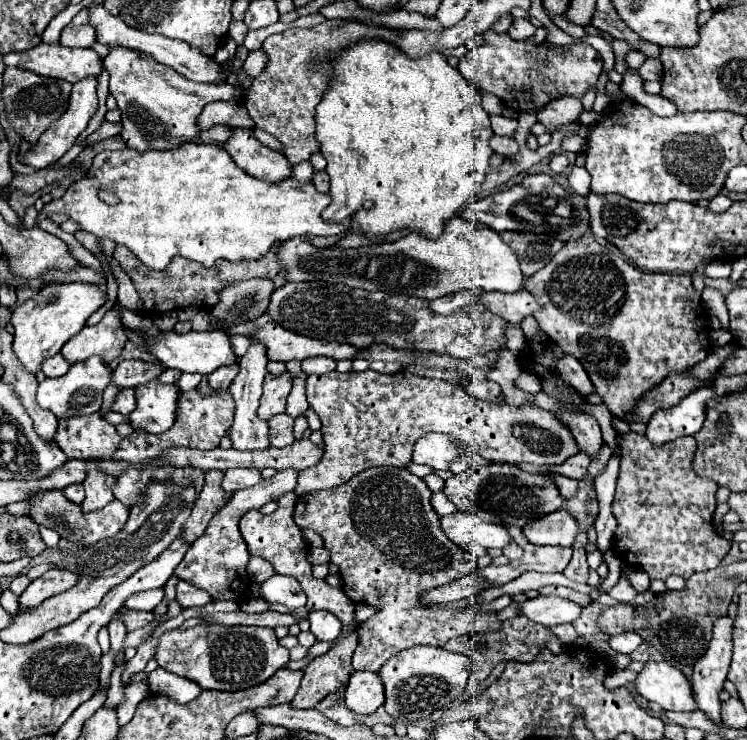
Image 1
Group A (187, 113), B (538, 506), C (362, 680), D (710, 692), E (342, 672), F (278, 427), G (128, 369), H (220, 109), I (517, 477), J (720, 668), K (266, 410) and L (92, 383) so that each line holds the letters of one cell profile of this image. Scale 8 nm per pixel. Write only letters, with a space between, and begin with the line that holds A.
A
B I
C
D J
E
F
G
H
K
L

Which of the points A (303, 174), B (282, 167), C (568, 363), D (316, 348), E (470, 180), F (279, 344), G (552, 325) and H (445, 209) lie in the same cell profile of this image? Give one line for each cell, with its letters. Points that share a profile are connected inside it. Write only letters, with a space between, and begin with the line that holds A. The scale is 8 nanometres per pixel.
A
B
C
D F
E H
G

